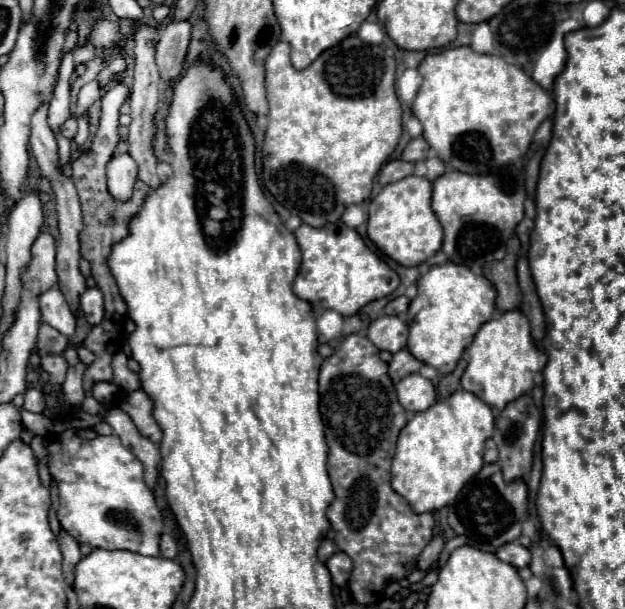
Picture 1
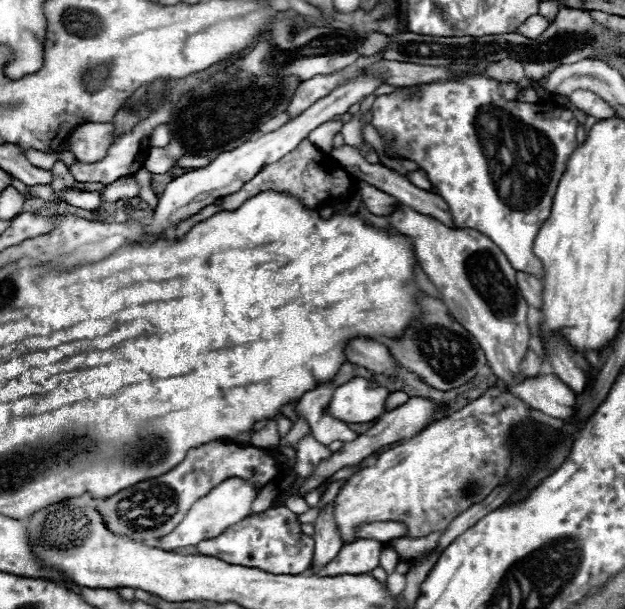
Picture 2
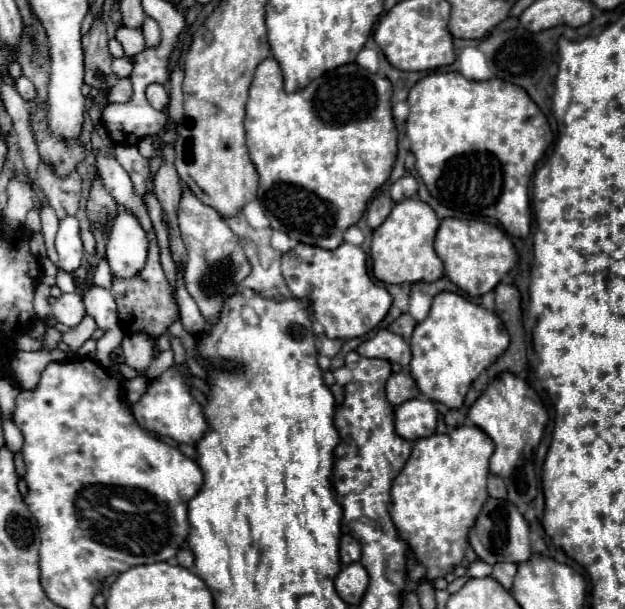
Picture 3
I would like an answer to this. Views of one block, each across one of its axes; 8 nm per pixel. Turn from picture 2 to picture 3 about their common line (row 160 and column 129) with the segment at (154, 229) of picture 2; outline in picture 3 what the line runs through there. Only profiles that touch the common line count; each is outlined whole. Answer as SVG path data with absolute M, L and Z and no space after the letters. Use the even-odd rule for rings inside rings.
M118 212L106 242L106 258L110 262L112 274L120 278L130 278L136 274L136 270L144 266L146 250L148 240L138 218L130 212Z

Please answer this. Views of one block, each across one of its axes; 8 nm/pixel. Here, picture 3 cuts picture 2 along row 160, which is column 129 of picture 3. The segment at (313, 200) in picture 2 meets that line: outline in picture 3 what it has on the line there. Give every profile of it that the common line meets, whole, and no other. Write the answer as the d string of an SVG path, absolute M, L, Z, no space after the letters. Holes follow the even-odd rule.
M150 230L146 234L148 238L148 258L144 268L134 274L132 278L118 278L112 276L112 286L110 292L116 292L116 304L118 304L118 314L120 314L120 324L126 336L136 334L136 332L144 332L150 338L158 338L166 332L166 328L178 318L178 306L176 306L176 298L170 286L170 280L166 278L162 266L160 266L160 246L156 240L154 230Z

